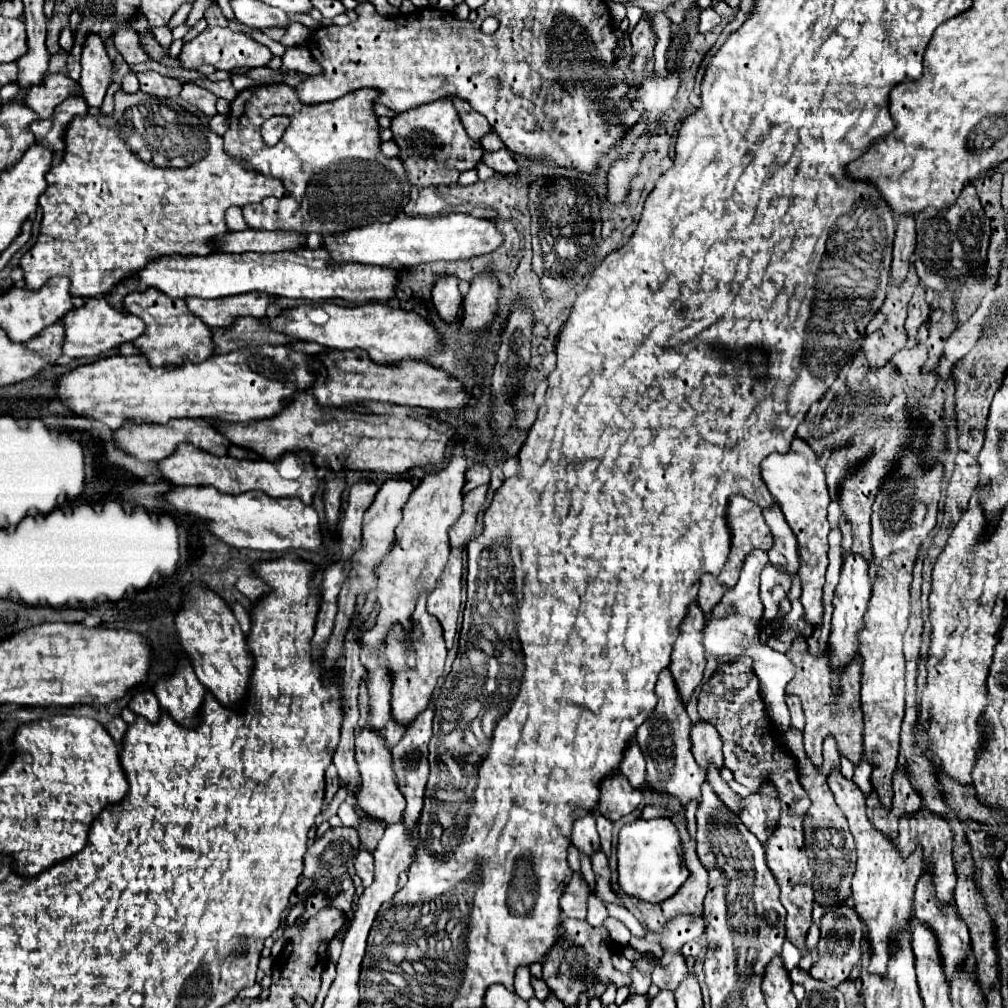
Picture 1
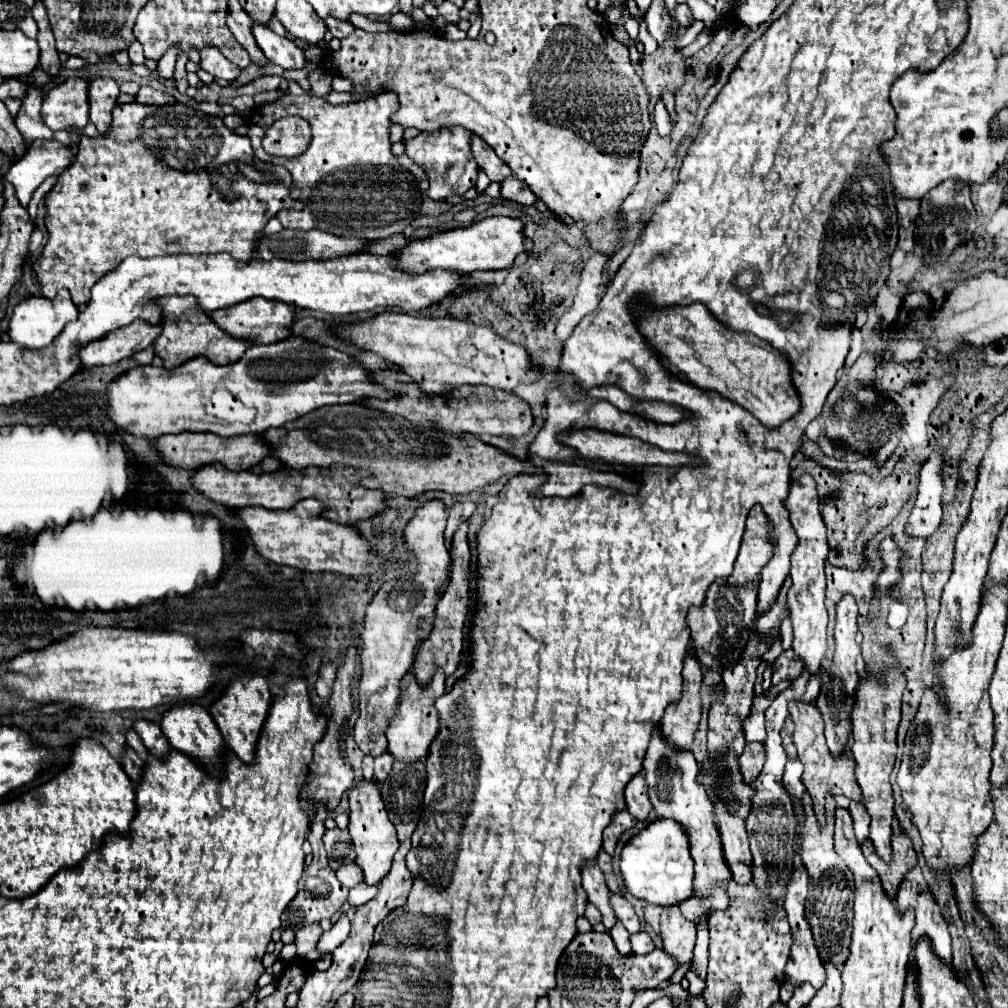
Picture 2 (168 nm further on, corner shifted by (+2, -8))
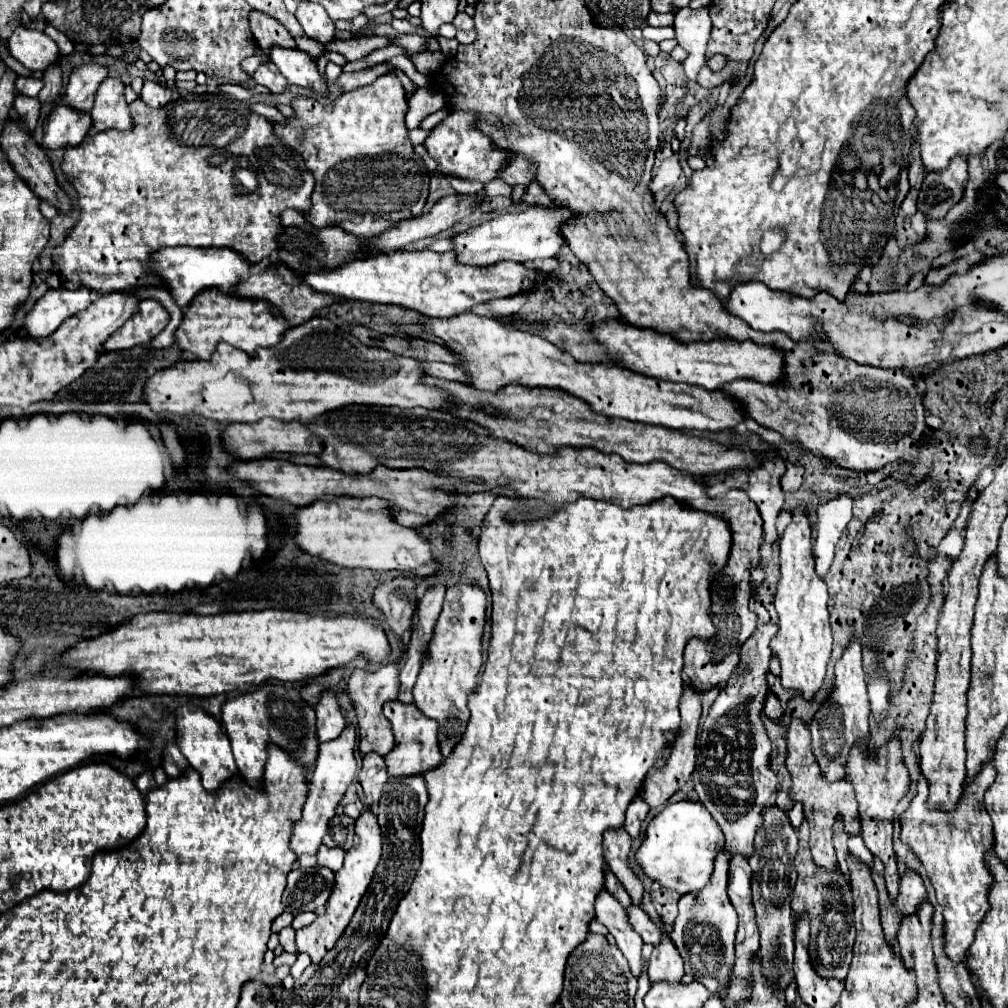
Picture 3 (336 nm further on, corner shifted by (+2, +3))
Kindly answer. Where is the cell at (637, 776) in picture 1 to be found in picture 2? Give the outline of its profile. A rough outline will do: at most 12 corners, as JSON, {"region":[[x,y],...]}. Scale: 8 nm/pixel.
{"region":[[642,774],[626,786],[626,808],[640,822],[652,810]]}

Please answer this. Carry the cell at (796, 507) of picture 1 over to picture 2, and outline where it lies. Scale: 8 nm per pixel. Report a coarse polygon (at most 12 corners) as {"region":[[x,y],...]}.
{"region":[[810,474],[790,484],[792,660],[826,660],[826,526]]}

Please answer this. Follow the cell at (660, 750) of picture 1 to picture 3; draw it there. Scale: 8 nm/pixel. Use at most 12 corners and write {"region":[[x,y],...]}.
{"region":[[722,849],[706,887],[678,901],[681,982],[712,993],[734,961],[738,915]]}

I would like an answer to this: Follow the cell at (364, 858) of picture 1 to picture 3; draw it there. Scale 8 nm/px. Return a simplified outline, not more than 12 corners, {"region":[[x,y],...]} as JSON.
{"region":[[320,845],[318,865],[338,871],[344,865],[344,849]]}

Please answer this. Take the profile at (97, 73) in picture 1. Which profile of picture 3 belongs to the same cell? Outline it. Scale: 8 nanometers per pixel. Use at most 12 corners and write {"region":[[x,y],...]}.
{"region":[[100,83],[90,115],[96,131],[134,127],[124,83]]}

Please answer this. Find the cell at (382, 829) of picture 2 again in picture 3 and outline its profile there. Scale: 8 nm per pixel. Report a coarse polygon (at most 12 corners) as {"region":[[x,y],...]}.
{"region":[[372,809],[356,819],[354,845],[326,913],[296,931],[318,963],[344,933],[382,857]]}

